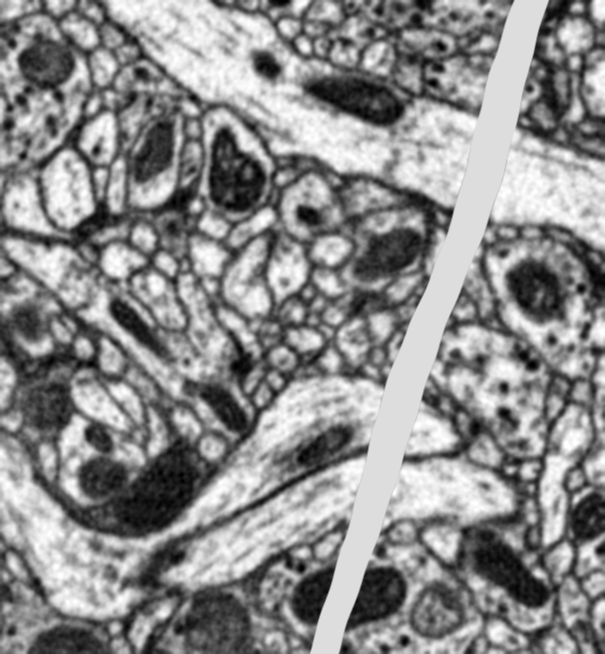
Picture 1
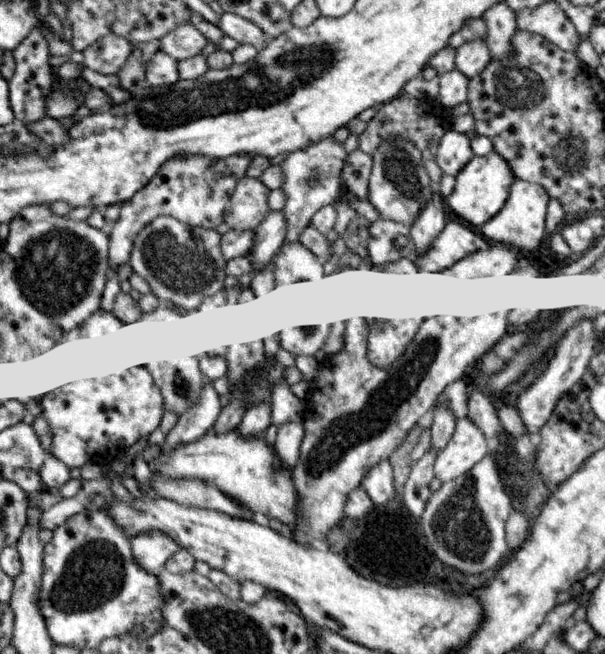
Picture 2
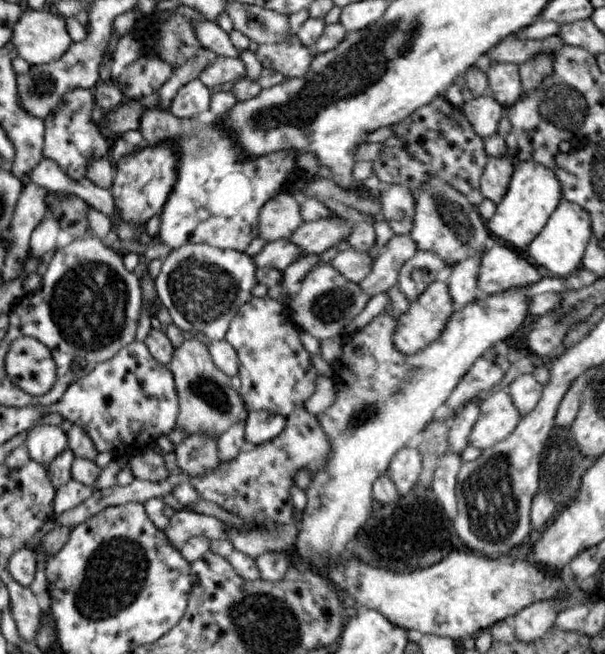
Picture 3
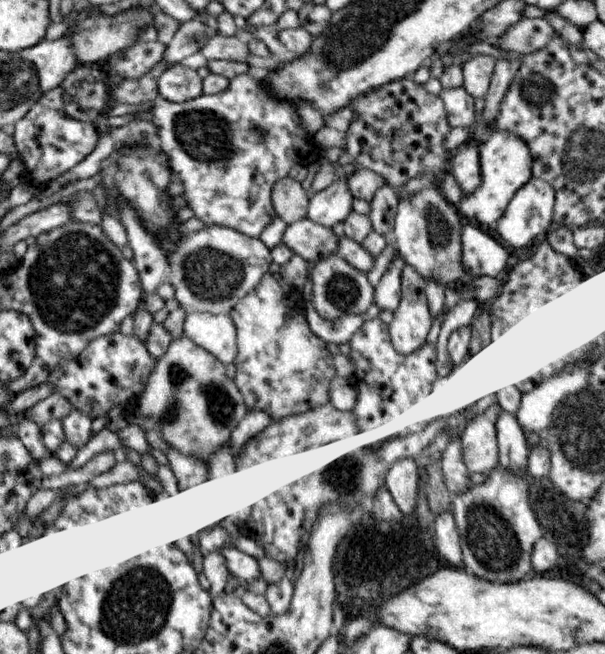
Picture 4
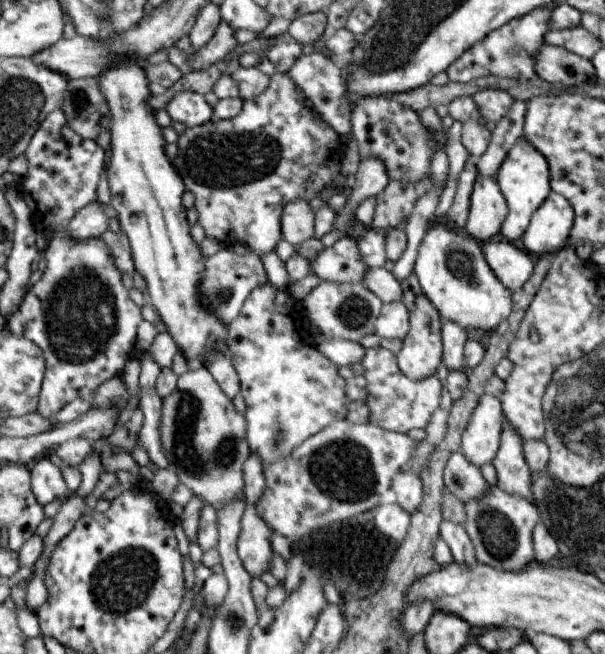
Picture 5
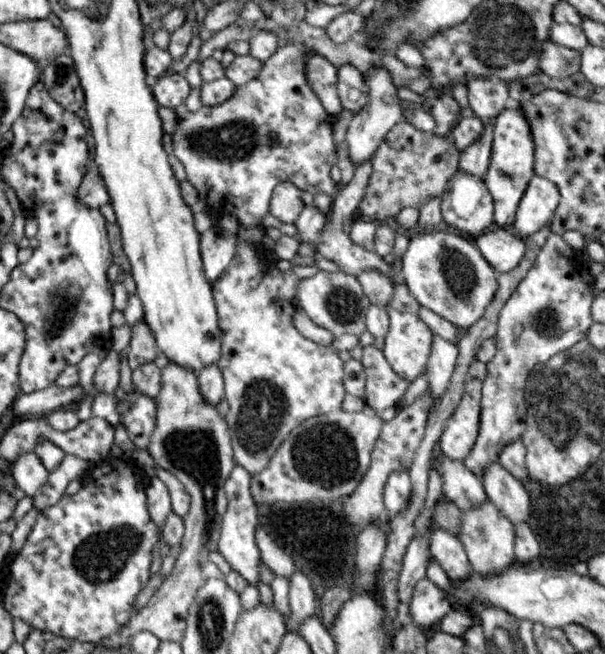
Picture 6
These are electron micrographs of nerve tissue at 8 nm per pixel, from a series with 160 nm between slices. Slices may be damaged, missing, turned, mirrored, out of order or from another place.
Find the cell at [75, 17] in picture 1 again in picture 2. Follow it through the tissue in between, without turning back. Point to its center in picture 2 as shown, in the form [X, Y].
[472, 58]

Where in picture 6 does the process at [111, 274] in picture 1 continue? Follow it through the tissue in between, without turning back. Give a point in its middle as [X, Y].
[503, 250]

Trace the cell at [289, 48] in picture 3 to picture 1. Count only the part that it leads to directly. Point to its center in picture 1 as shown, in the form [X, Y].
[325, 11]

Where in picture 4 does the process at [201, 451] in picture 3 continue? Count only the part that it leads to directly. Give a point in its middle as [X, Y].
[192, 473]

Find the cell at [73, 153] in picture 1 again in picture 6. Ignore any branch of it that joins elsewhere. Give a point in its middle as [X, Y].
[512, 165]

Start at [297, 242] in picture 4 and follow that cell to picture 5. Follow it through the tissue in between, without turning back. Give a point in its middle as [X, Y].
[341, 263]

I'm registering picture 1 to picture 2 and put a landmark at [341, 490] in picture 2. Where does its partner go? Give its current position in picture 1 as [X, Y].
[217, 451]

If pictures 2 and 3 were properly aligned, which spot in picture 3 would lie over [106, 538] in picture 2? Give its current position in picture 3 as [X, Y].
[126, 533]

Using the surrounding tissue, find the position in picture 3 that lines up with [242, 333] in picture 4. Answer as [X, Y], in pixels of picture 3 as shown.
[241, 352]

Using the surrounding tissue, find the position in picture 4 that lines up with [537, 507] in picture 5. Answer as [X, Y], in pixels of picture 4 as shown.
[539, 529]

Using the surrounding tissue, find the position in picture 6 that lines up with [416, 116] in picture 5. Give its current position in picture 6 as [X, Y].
[399, 100]

